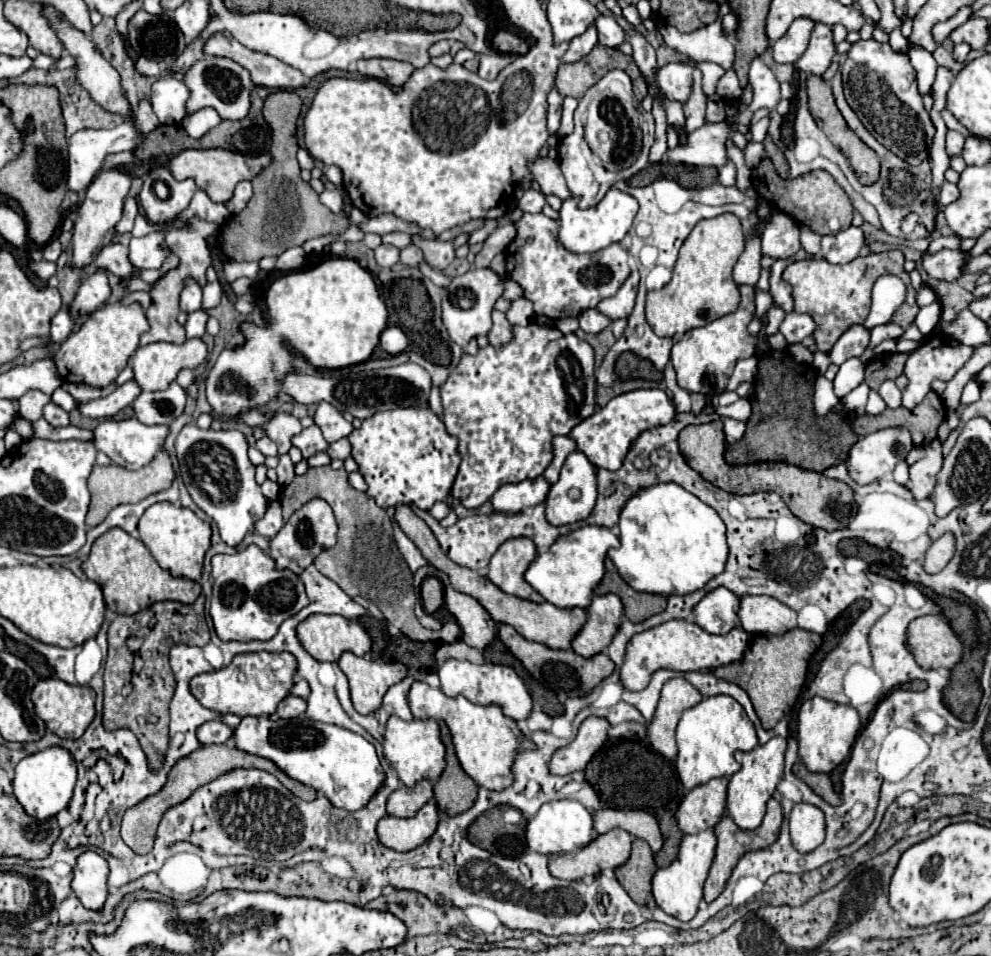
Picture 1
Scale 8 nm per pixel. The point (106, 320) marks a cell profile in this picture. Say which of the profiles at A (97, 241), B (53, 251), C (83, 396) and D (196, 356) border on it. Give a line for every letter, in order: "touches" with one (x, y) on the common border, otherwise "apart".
A: apart
B: apart
C: touches (88, 384)
D: touches (132, 354)

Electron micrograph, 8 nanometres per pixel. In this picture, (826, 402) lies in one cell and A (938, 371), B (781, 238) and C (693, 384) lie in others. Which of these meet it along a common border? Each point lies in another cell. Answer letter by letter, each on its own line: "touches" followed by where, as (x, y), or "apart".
A: apart
B: apart
C: apart

